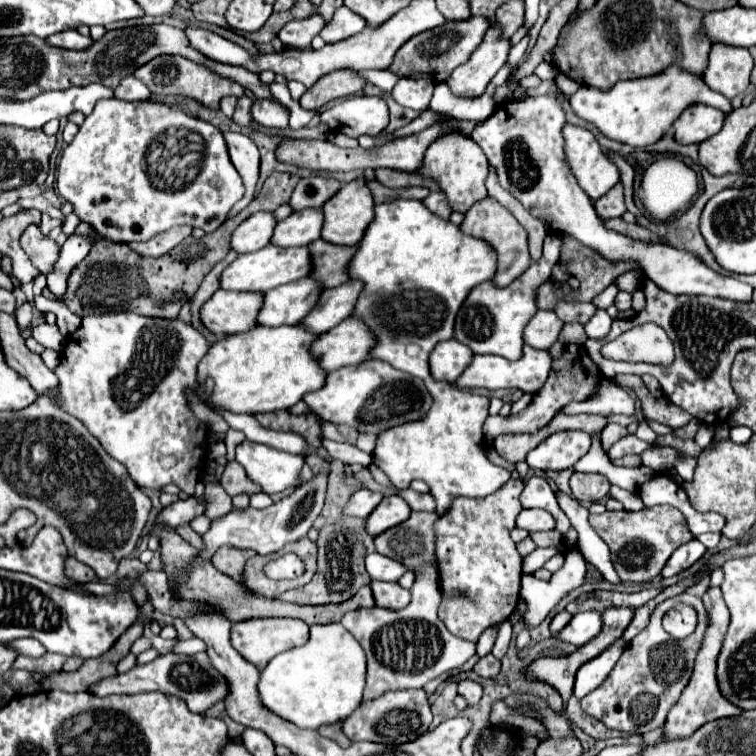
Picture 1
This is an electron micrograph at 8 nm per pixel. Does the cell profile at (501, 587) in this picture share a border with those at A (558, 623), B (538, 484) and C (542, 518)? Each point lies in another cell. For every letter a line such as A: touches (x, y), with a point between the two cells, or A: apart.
A: apart
B: touches (520, 494)
C: touches (516, 517)

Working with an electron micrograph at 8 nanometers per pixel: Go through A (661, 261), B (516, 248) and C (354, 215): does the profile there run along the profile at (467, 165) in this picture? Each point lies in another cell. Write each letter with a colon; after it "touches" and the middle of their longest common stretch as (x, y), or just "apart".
A: touches (482, 150)
B: touches (475, 202)
C: apart

